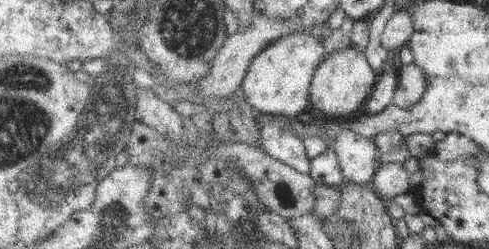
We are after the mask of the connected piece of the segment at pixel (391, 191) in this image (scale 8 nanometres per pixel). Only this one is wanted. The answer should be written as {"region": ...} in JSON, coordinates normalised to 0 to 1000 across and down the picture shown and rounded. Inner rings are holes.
{"region":[[[793,651],[783,655],[771,687],[759,747],[793,811],[818,775],[838,771],[838,719],[843,699],[826,651]]]}

